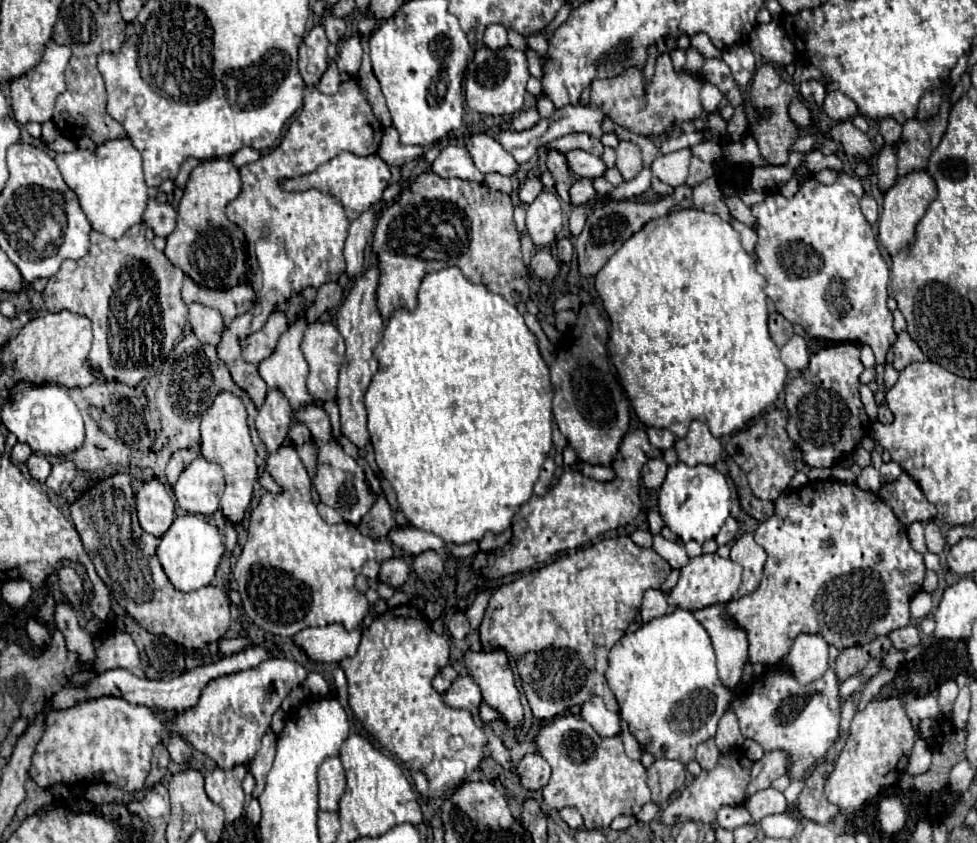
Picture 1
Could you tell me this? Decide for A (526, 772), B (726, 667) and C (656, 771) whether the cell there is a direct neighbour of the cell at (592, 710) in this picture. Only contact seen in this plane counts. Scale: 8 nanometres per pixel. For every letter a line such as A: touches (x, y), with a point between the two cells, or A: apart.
A: apart
B: apart
C: apart

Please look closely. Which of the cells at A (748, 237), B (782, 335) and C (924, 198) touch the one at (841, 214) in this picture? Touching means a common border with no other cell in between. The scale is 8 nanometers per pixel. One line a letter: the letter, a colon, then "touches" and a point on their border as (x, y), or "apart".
A: touches (756, 244)
B: touches (783, 316)
C: touches (878, 239)

